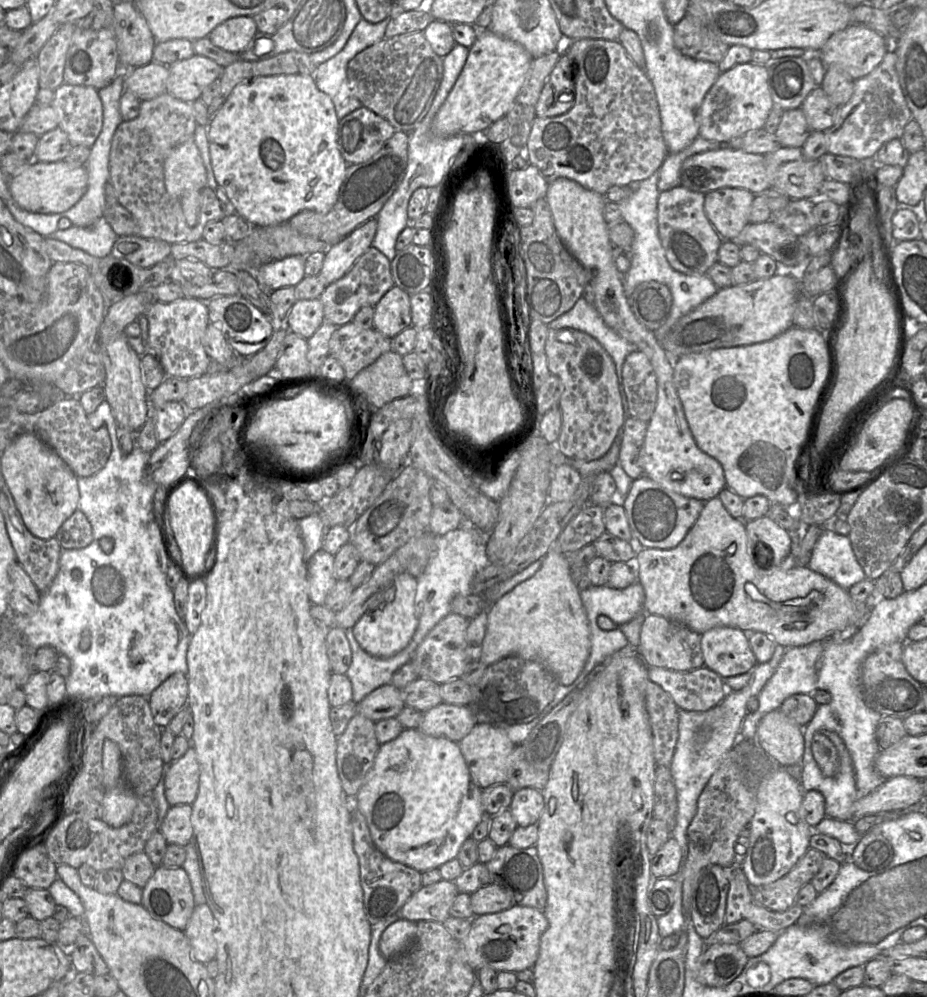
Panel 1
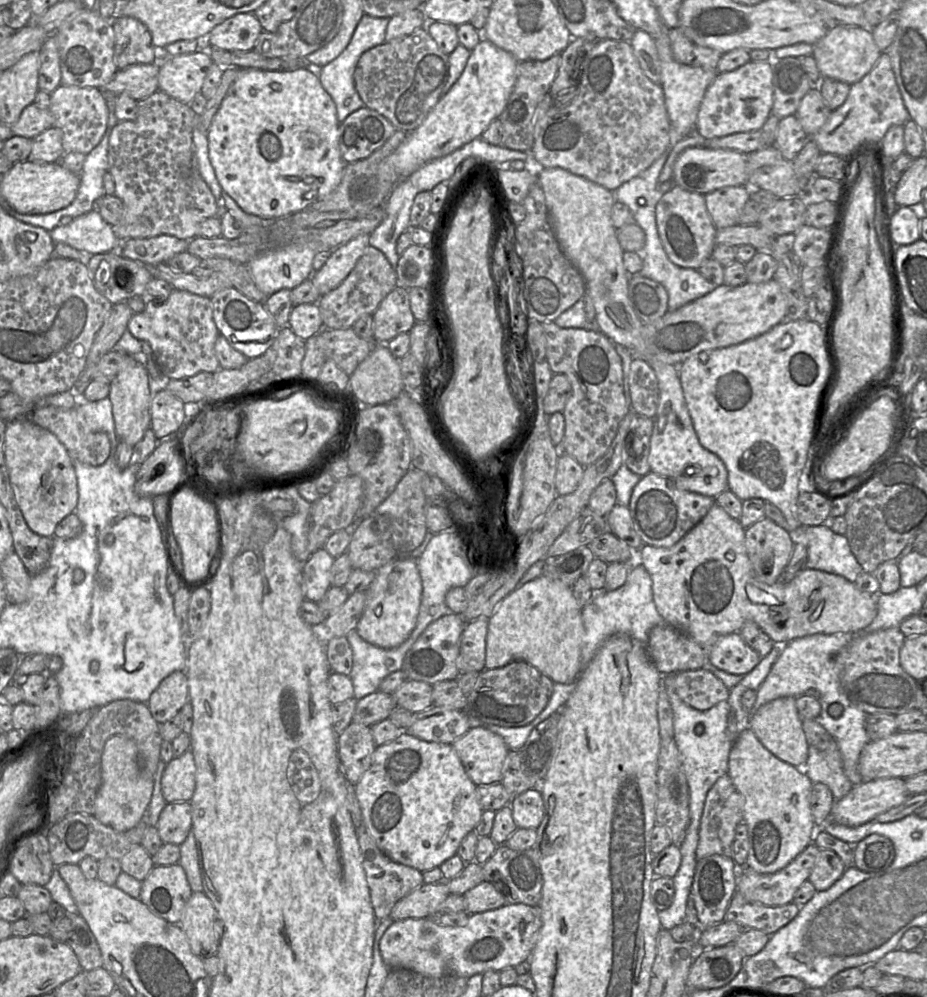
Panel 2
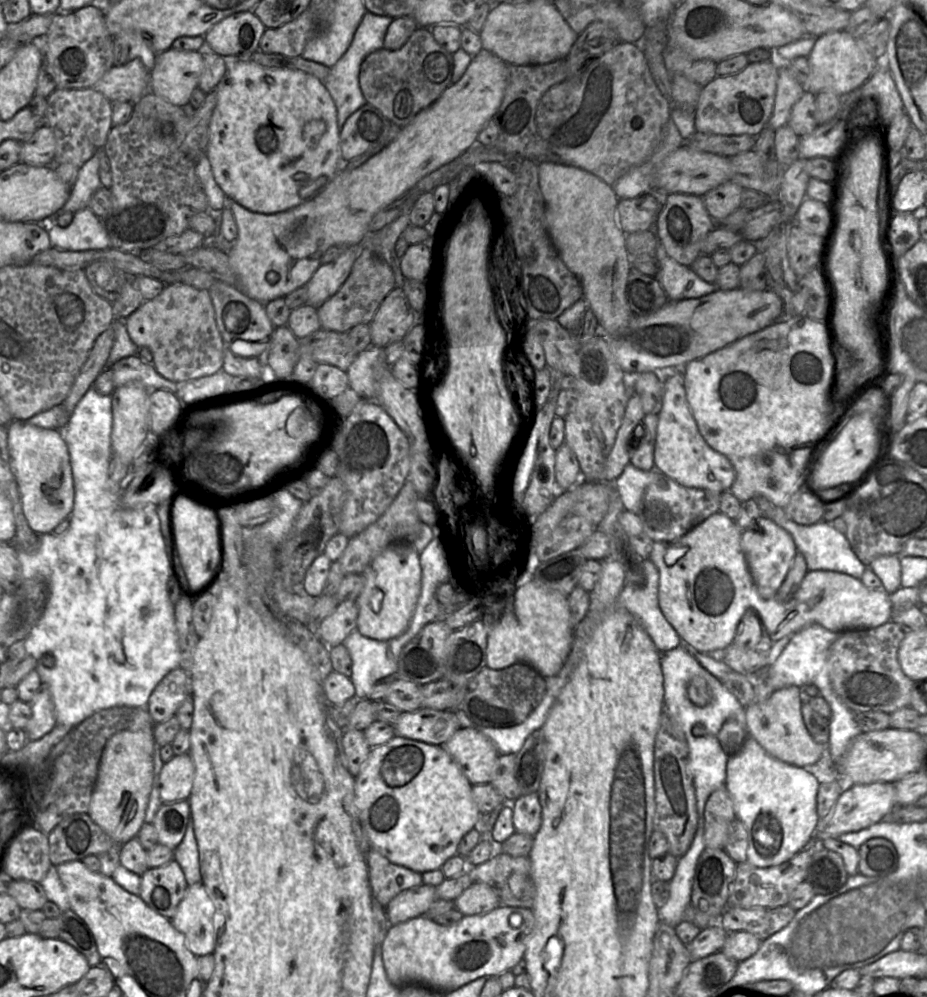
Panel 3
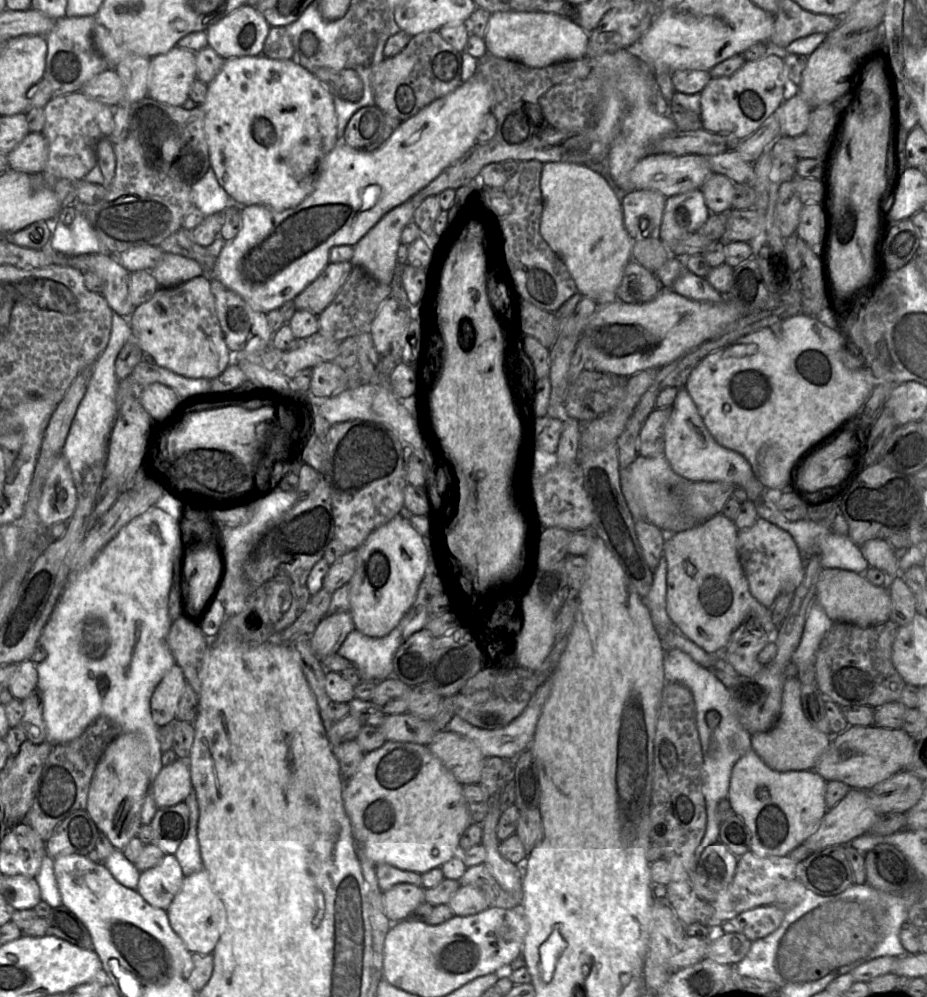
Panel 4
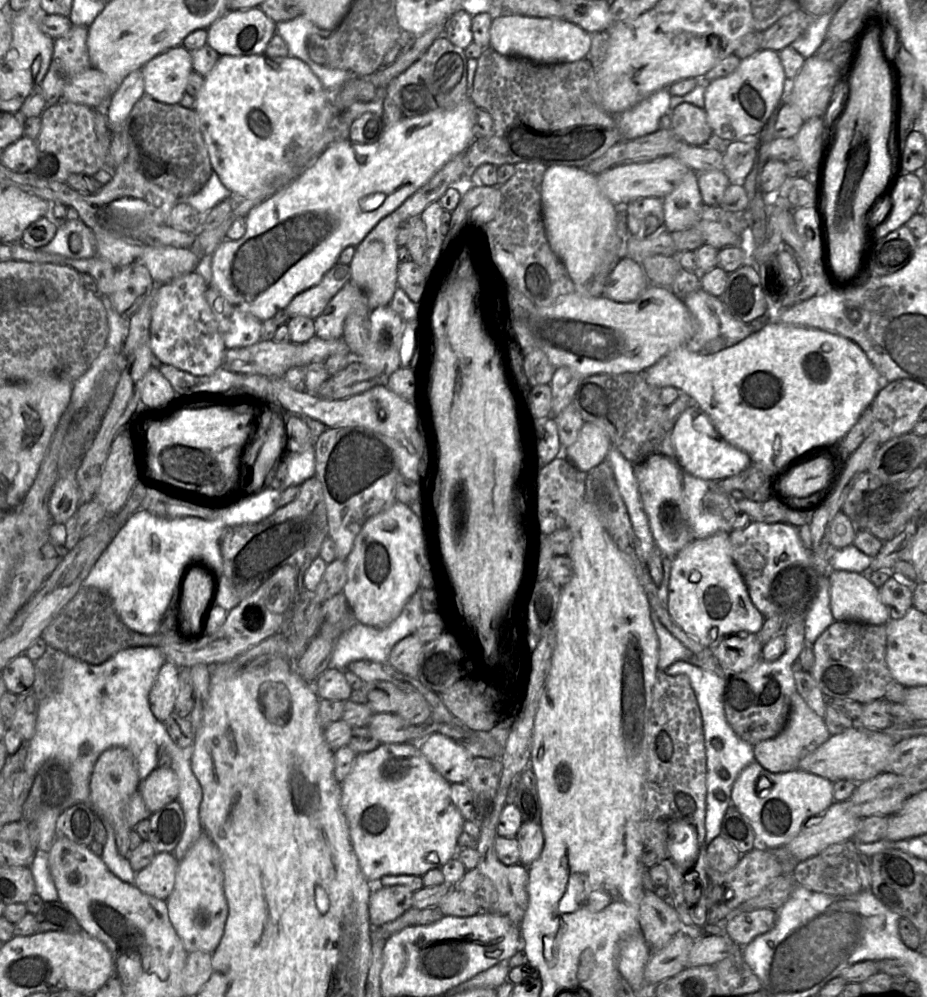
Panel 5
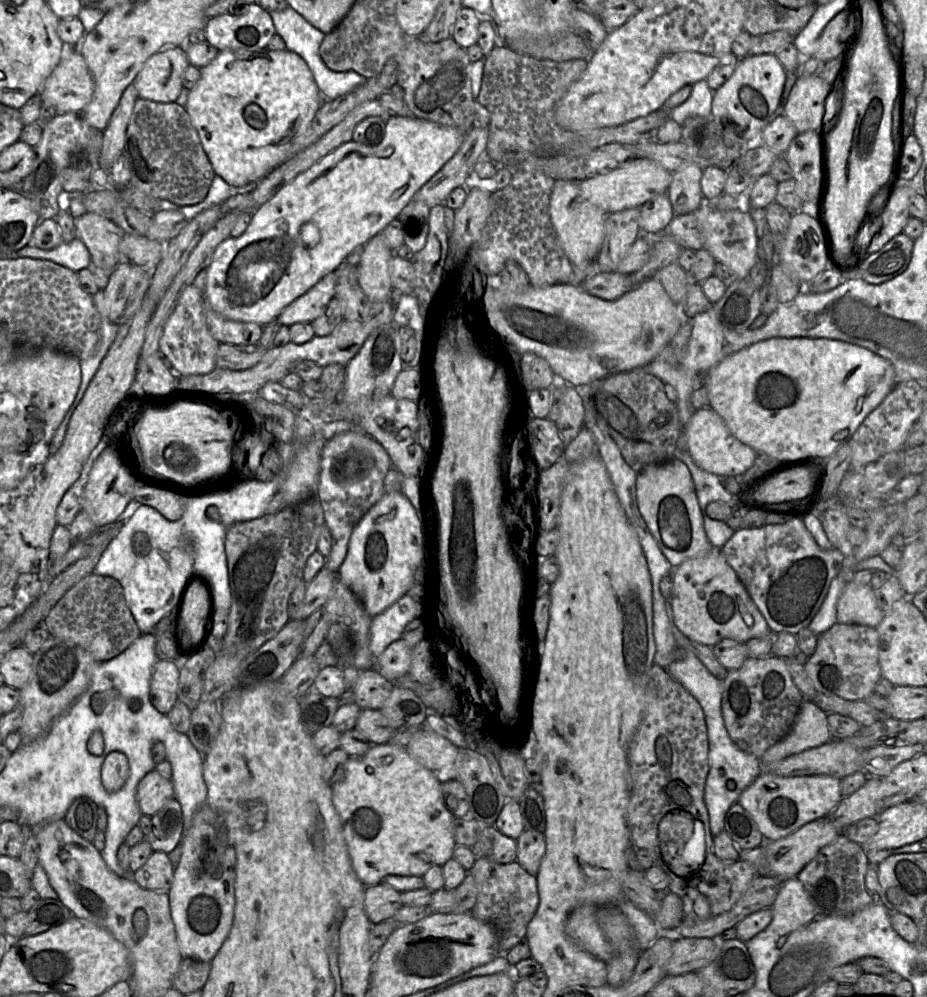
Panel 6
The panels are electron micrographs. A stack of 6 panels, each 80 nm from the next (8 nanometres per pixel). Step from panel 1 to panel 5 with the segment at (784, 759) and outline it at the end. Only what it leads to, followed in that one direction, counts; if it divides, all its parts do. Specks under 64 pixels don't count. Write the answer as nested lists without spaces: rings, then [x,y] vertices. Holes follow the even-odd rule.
[[[795,691],[791,696],[789,717],[784,729],[775,738],[754,745],[755,760],[774,773],[800,770],[800,761],[825,743],[830,736],[824,717],[818,716],[806,704],[798,691]]]

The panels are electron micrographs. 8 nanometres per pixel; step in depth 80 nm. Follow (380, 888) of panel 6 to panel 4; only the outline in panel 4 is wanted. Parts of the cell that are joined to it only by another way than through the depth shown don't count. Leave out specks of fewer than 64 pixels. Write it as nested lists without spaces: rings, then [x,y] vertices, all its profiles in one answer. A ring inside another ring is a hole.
[[[401,883],[382,893],[386,916],[391,923],[406,919],[425,902],[425,888]]]

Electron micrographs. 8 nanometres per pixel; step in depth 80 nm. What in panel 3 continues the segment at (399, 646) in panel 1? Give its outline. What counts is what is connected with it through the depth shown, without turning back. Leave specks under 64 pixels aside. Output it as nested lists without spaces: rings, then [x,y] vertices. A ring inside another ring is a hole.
[[[405,542],[391,544],[361,574],[365,577],[365,586],[356,599],[356,630],[362,636],[377,641],[387,641],[402,635],[409,626],[421,592],[419,553]]]

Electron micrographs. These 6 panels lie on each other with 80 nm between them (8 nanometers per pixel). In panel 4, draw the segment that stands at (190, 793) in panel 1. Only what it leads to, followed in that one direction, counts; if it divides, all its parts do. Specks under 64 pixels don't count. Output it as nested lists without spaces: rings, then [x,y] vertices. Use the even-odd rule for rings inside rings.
[[[177,759],[170,765],[163,766],[151,782],[151,790],[158,809],[183,802],[192,792],[187,760]]]

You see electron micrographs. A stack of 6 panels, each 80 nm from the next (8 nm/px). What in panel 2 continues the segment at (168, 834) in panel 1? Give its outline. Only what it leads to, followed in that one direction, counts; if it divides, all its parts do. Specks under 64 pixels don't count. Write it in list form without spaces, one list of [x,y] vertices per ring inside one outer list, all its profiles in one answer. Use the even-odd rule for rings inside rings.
[[[189,801],[166,803],[156,828],[163,843],[181,845],[192,827],[192,808]]]

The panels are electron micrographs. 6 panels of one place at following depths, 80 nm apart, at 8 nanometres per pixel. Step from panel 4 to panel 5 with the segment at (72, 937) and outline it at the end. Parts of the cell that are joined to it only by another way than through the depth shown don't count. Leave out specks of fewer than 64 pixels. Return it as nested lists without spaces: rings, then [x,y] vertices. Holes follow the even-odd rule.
[[[60,900],[44,902],[35,918],[38,923],[38,933],[58,931],[76,934],[83,930],[75,915]]]

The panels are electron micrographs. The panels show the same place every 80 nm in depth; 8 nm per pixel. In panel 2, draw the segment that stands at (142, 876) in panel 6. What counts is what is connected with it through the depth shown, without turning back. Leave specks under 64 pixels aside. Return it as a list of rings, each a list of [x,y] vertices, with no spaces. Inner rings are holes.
[[[179,863],[154,866],[142,881],[140,900],[156,916],[179,924],[193,891]]]

